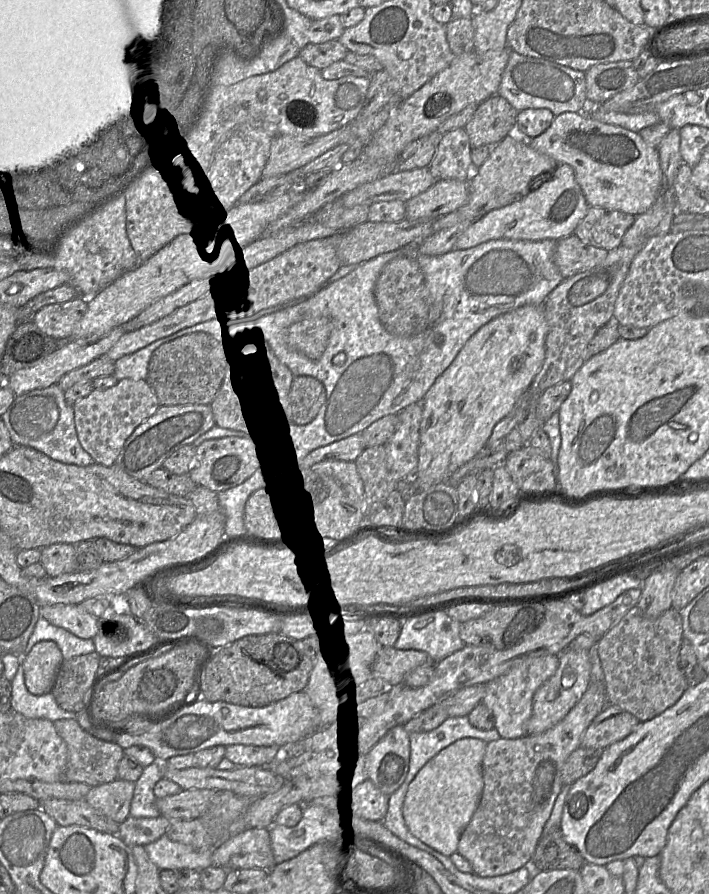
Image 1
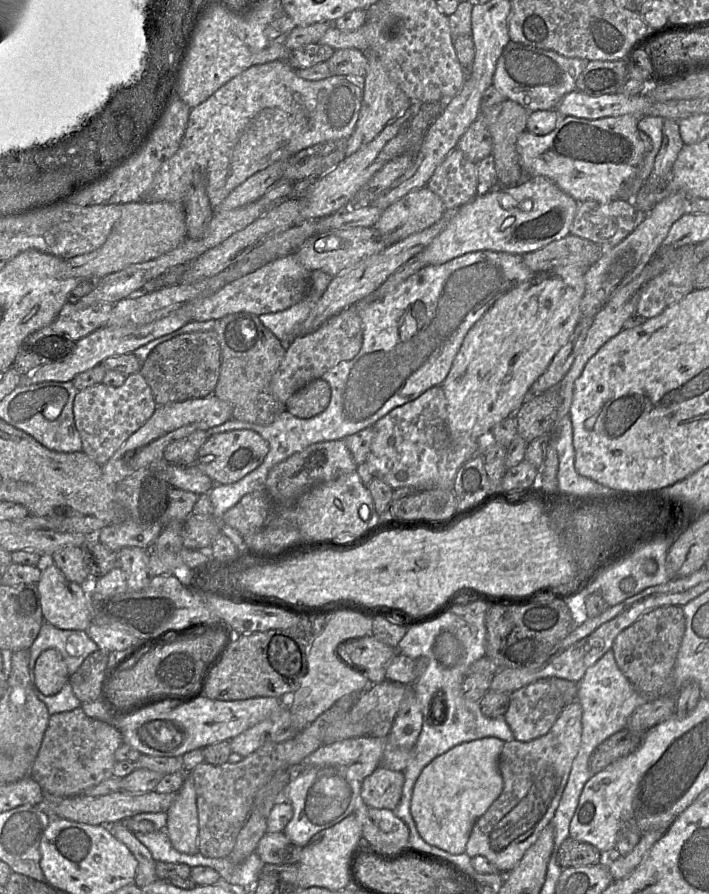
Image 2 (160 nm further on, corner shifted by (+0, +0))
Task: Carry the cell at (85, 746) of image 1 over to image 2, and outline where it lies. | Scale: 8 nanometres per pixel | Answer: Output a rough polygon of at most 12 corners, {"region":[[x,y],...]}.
{"region":[[51,715],[30,776],[44,797],[113,777],[118,729]]}

